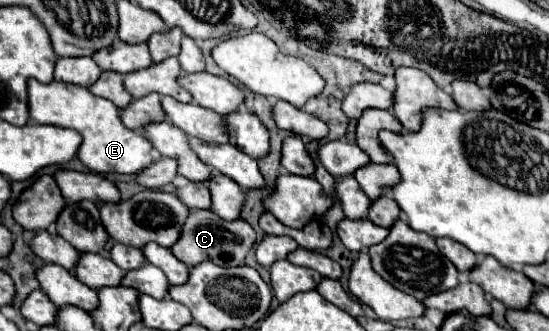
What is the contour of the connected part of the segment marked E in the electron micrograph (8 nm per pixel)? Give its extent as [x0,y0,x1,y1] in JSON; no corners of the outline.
[28,80,154,174]

